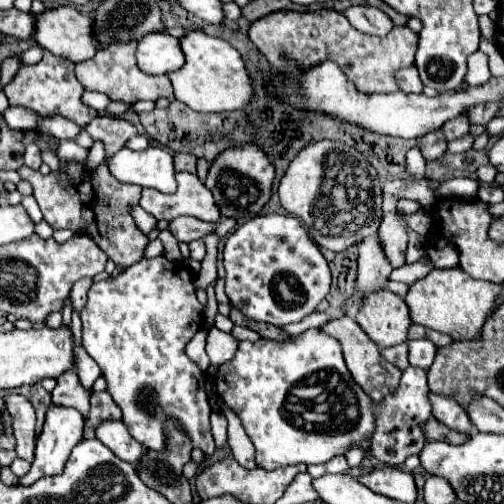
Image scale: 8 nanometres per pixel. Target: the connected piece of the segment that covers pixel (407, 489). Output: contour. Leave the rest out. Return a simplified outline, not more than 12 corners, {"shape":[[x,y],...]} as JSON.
{"shape":[[379,467],[359,481],[385,497],[415,503],[411,473]]}

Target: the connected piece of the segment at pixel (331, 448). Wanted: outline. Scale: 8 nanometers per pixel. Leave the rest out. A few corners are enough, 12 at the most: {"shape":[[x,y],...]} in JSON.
{"shape":[[241,341],[217,393],[263,469],[369,451],[339,341]]}

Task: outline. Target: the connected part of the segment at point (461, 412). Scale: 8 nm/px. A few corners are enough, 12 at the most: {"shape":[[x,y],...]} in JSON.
{"shape":[[431,393],[433,417],[457,433],[471,433],[467,411]]}

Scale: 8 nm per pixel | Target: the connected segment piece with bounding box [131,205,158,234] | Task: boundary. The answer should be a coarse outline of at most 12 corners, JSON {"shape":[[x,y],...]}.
{"shape":[[139,205],[131,206],[139,229],[145,234],[158,222]]}

